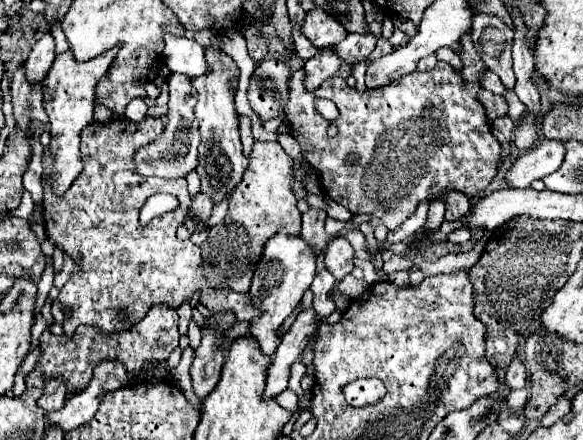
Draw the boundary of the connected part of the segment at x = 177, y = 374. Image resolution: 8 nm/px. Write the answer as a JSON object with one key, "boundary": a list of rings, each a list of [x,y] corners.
{"boundary":[[[188,346],[182,353],[179,365],[170,372],[170,378],[172,382],[183,391],[187,401],[189,401],[193,407],[201,409],[201,401],[193,393],[191,376],[189,373],[193,362],[193,355],[193,348]]]}

